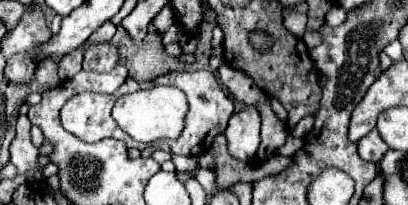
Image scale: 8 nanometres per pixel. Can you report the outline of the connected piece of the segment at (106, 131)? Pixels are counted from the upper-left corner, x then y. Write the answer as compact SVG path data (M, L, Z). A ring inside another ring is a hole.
M126 79L126 83L120 87L120 91L112 93L112 95L102 95L102 93L80 93L76 97L72 97L64 107L62 107L62 113L60 113L60 119L62 119L62 125L66 131L70 131L72 135L84 139L84 141L100 141L104 137L112 137L112 139L122 139L126 143L126 147L136 147L136 149L144 149L146 146L143 143L137 142L134 139L130 139L124 131L120 131L120 127L116 127L116 121L112 119L112 107L116 103L116 99L124 93L130 93L130 91L136 91L140 89L140 83L136 83L134 79Z

